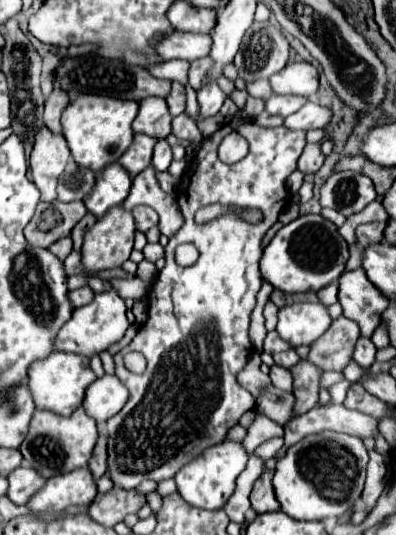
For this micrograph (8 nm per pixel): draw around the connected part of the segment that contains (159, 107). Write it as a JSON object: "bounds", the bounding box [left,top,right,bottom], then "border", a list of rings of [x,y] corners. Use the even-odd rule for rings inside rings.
{"bounds":[132,98,172,138],"border":[[[162,98],[142,100],[132,128],[138,134],[146,134],[146,136],[154,136],[154,138],[166,138],[172,132],[172,116],[168,112],[166,100],[162,100]]]}

